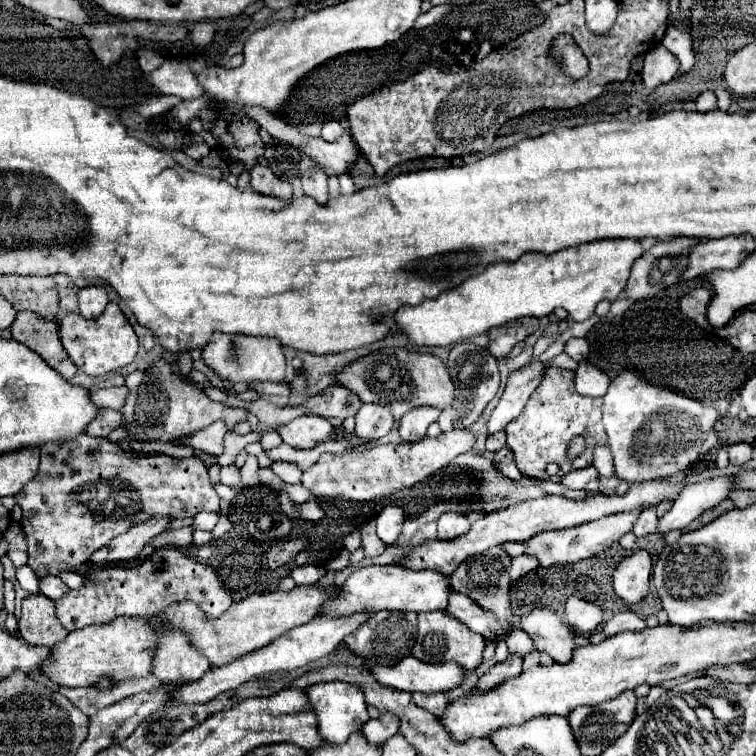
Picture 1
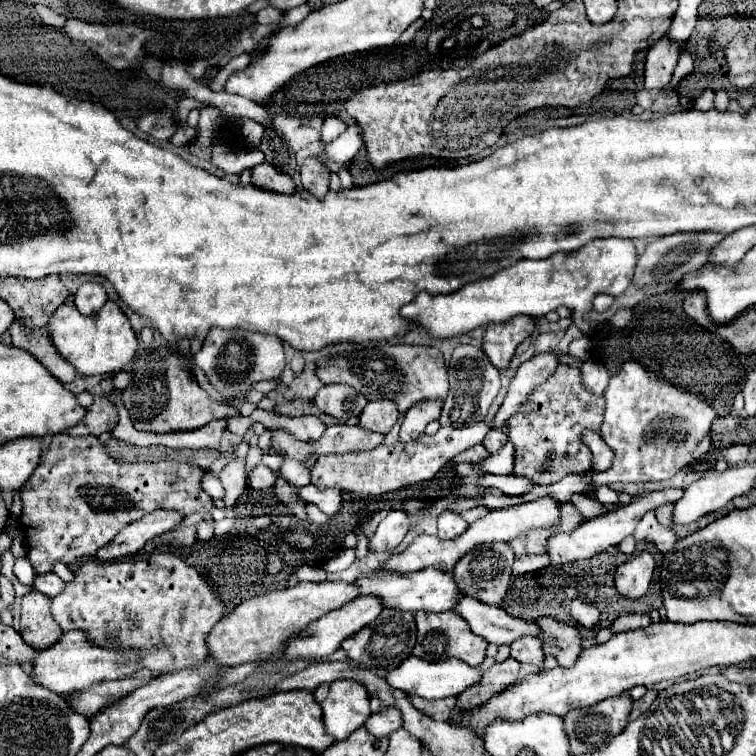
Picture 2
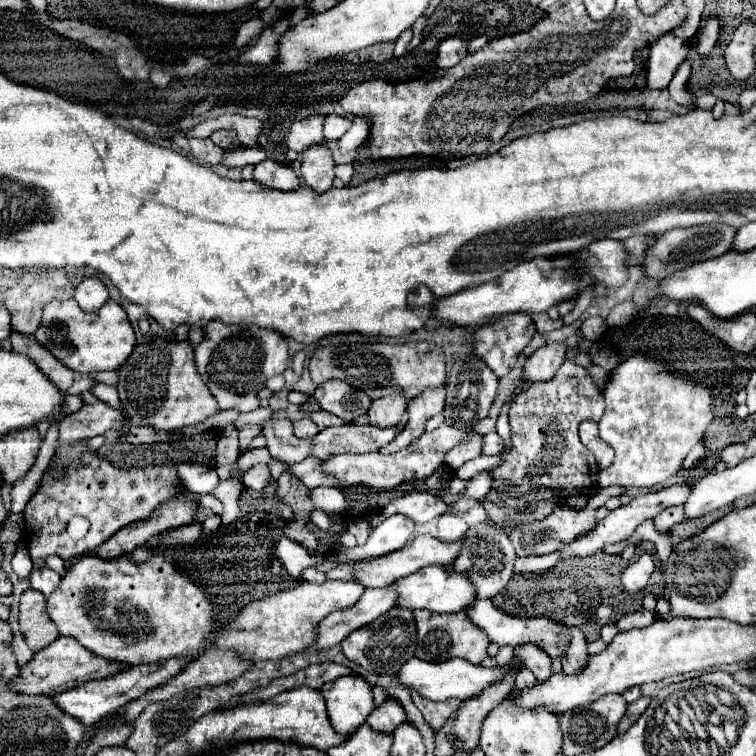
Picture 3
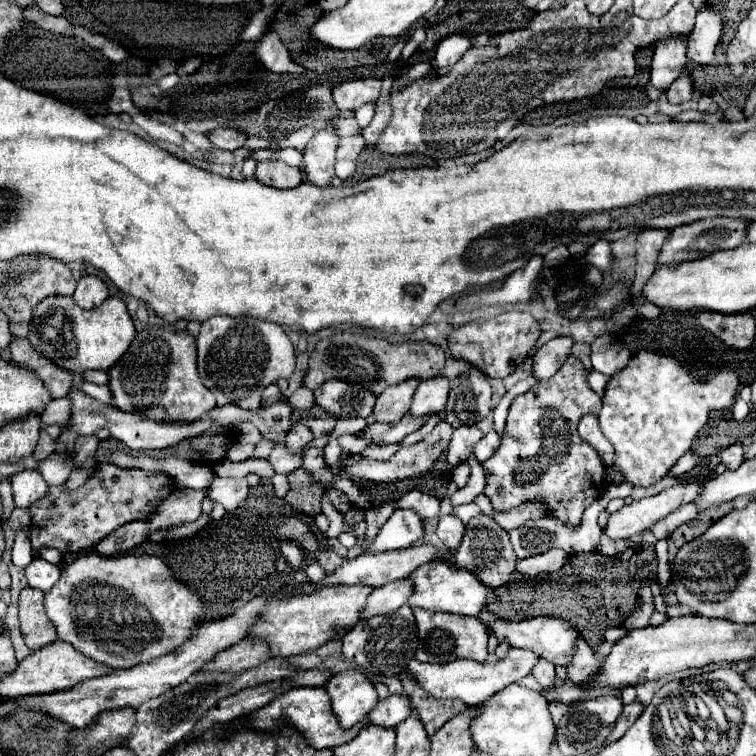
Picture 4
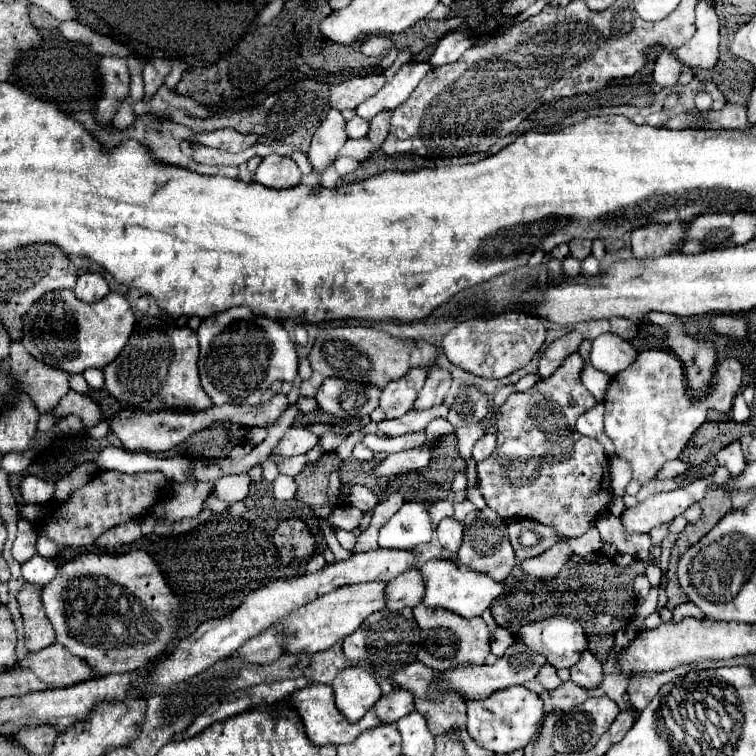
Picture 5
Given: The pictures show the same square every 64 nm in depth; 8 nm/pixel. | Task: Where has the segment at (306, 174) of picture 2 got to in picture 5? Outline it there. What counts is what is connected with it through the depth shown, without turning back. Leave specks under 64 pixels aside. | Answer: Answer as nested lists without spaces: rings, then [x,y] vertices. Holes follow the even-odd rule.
[[[332,108],[328,112],[326,120],[314,132],[310,150],[308,150],[308,160],[310,160],[314,174],[322,176],[326,172],[326,168],[330,168],[334,164],[332,158],[336,158],[338,150],[344,146],[344,142],[348,138],[344,132],[344,124],[346,124],[344,116]]]

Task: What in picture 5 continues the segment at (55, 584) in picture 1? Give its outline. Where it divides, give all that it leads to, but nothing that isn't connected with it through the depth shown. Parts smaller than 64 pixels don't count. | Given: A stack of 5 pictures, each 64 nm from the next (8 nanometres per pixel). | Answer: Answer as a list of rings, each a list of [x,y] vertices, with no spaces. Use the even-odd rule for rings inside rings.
[[[34,554],[26,564],[22,564],[22,576],[26,582],[44,588],[56,578],[56,564],[52,560],[44,560],[40,554]]]

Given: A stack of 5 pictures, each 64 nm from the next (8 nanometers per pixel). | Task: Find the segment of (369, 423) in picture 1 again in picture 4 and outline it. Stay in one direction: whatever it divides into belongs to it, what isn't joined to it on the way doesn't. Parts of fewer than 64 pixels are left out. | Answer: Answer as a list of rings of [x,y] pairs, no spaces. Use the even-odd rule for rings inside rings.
[[[408,380],[404,384],[392,386],[392,388],[388,388],[388,392],[380,394],[376,398],[374,412],[372,412],[376,422],[394,424],[394,422],[402,420],[406,416],[406,412],[410,410],[410,400],[414,396],[414,390],[416,390],[416,380]]]

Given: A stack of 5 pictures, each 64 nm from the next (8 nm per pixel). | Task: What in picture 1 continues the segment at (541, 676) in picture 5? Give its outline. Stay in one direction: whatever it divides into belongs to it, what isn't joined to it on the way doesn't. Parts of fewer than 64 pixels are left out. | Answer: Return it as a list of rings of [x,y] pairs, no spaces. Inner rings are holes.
[[[514,630],[514,632],[508,632],[508,638],[506,638],[506,644],[508,644],[508,650],[514,652],[514,654],[520,654],[520,656],[526,656],[530,650],[532,650],[532,640],[526,632],[522,630]]]

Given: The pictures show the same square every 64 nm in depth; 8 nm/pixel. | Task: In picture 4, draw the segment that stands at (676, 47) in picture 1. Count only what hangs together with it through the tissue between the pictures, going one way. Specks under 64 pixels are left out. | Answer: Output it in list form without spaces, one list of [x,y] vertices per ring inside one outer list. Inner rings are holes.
[[[680,76],[680,78],[676,78],[674,84],[670,84],[670,88],[666,90],[666,96],[672,104],[682,104],[682,102],[692,100],[692,92],[694,92],[694,88],[692,88],[690,76]]]

